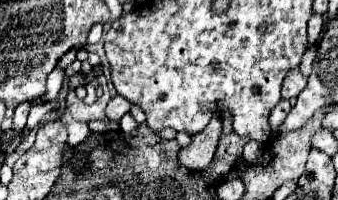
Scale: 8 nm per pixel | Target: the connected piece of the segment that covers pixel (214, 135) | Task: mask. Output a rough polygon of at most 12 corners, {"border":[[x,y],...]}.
{"border":[[214,115],[188,147],[180,147],[178,163],[204,171],[220,141],[220,115]]}

